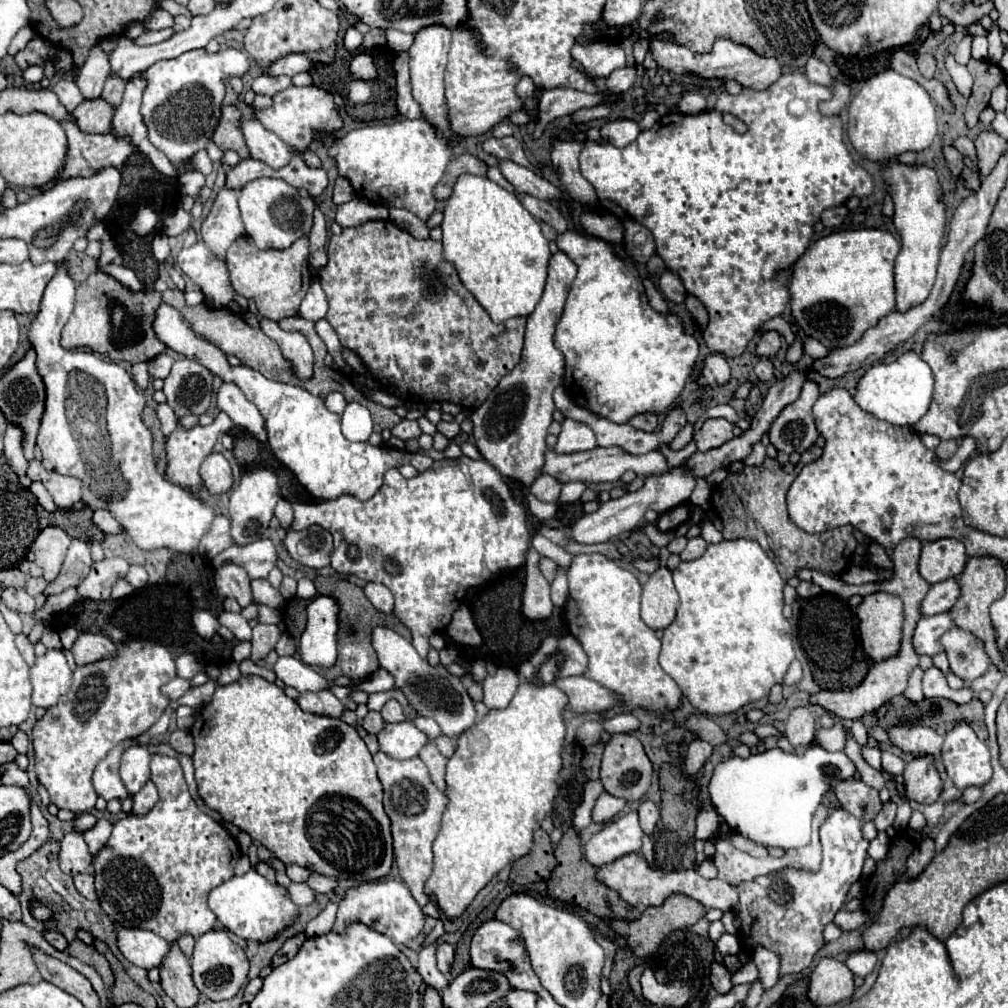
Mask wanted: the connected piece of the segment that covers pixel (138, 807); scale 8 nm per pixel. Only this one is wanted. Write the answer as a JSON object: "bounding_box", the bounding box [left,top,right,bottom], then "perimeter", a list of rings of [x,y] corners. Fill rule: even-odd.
{"bounding_box":[132,781,158,815],"perimeter":[[[148,781],[136,795],[132,795],[132,813],[134,815],[146,815],[158,801],[158,789],[154,787],[152,781]]]}

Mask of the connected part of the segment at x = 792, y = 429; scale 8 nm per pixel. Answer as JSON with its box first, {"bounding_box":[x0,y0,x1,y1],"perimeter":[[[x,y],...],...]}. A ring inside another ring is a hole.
{"bounding_box":[770,381,820,453],"perimeter":[[[806,381],[802,387],[802,395],[798,401],[790,403],[782,413],[776,417],[774,425],[770,427],[770,443],[784,453],[804,453],[808,447],[814,445],[818,439],[818,431],[814,427],[812,405],[818,399],[820,389],[816,383]]]}

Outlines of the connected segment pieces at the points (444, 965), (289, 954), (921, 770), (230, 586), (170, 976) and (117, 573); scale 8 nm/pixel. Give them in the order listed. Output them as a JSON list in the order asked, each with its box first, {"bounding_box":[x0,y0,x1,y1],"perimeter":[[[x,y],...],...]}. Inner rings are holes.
[{"bounding_box":[436,943,454,975],"perimeter":[[[442,943],[438,945],[436,949],[436,959],[438,959],[438,969],[448,975],[450,973],[450,967],[452,967],[452,961],[454,961],[454,947],[448,945],[448,943]]]},{"bounding_box":[272,931,306,967],"perimeter":[[[302,931],[302,933],[298,933],[298,935],[294,935],[294,937],[290,937],[284,945],[282,945],[282,949],[274,955],[274,959],[272,959],[272,965],[276,967],[276,965],[282,965],[282,963],[286,963],[286,961],[290,961],[298,951],[300,951],[300,947],[302,947],[302,943],[306,941],[306,933]]]},{"bounding_box":[904,757,942,805],"perimeter":[[[914,757],[910,763],[906,763],[904,787],[908,799],[912,801],[926,805],[938,801],[942,781],[936,767],[932,765],[932,757]]]},{"bounding_box":[214,561,252,607],"perimeter":[[[226,561],[214,571],[214,583],[216,591],[224,597],[234,597],[240,607],[246,607],[252,603],[252,591],[250,591],[250,577],[246,569],[242,569],[236,563]]]},{"bounding_box":[160,943,200,1007],"perimeter":[[[176,943],[170,945],[170,951],[160,965],[160,985],[178,1007],[194,1007],[198,1001],[200,993],[190,981],[190,963]]]},{"bounding_box":[76,557,130,601],"perimeter":[[[120,557],[102,559],[102,561],[94,563],[90,573],[76,587],[78,597],[82,597],[82,599],[96,599],[96,601],[108,599],[110,597],[110,589],[114,587],[114,583],[118,579],[122,579],[126,575],[128,567],[130,565],[124,559],[120,559]]]}]

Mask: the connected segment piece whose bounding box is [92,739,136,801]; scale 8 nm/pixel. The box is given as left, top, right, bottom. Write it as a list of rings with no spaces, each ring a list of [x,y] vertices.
[[[130,739],[130,741],[124,741],[120,745],[116,745],[94,769],[94,775],[92,775],[92,783],[94,783],[94,789],[100,797],[104,797],[106,801],[110,799],[120,799],[124,801],[126,797],[130,797],[128,789],[124,787],[122,779],[120,779],[120,773],[118,773],[118,763],[120,763],[120,755],[122,751],[128,747],[128,745],[134,745],[136,741]]]

